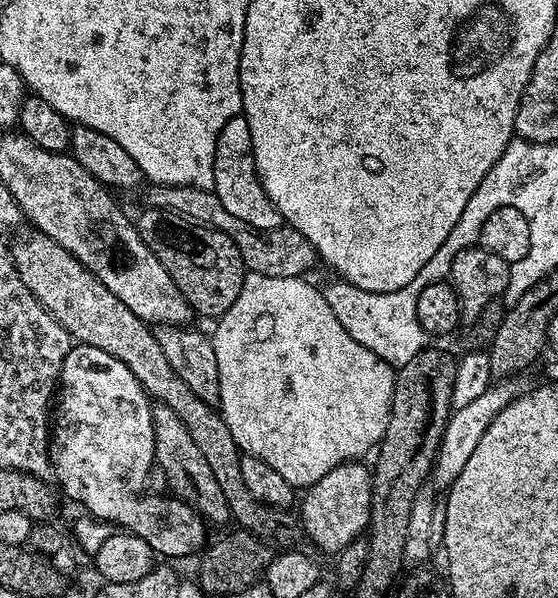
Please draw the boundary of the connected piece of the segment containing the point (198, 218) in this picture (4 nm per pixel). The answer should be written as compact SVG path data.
M193 189L190 196L192 196L192 205L188 201L182 202L178 206L179 214L189 223L206 225L210 229L217 229L230 235L230 239L234 239L234 247L238 247L242 255L244 268L248 273L277 279L300 279L318 265L314 247L304 235L298 235L298 231L281 227L271 230L269 235L259 229L252 229L246 223L242 223L242 219L234 219L234 215L230 215L230 211L222 207L222 199L218 199L218 195L211 189Z

